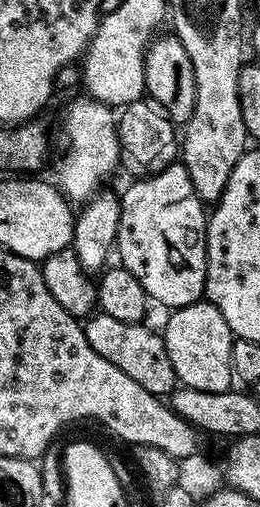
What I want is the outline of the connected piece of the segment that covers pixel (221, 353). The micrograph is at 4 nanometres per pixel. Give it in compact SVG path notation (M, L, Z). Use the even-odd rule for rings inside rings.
M199 301L171 310L167 315L170 316L166 319L164 338L178 383L208 393L231 390L234 371L230 366L236 336L230 330L228 321L224 321L224 313L220 313L220 309L208 301Z

